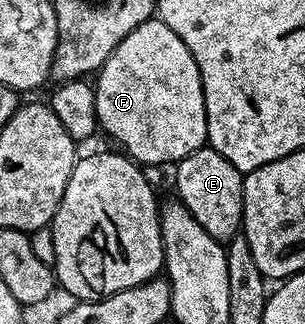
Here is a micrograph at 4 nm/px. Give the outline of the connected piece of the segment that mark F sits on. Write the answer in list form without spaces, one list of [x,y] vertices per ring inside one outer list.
[[[159,18],[146,19],[119,42],[94,76],[93,86],[101,131],[116,139],[136,164],[177,165],[207,143],[205,97],[197,61],[185,41]]]

